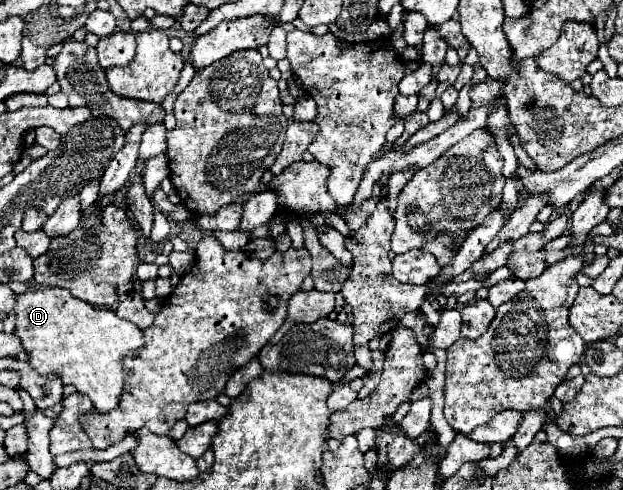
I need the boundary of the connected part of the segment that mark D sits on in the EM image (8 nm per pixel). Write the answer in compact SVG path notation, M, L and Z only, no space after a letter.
M36 281L26 283L28 289L24 293L16 293L16 337L20 339L24 351L28 353L28 363L34 371L40 375L48 373L58 373L64 381L64 385L74 385L80 393L88 395L94 407L102 413L112 411L118 407L120 393L124 389L124 371L122 371L122 357L144 345L142 331L126 321L120 319L114 311L110 309L94 309L92 305L84 303L82 299L74 297L70 291L62 287L52 287L52 285L42 285Z

